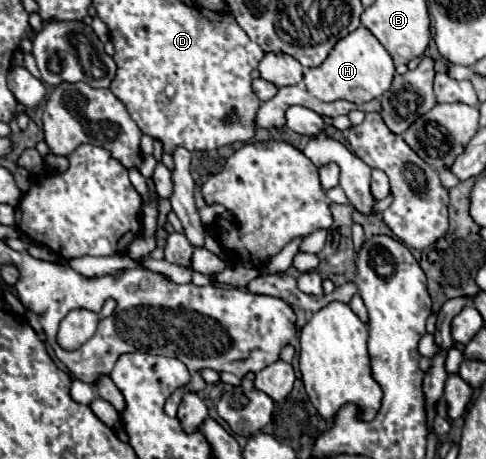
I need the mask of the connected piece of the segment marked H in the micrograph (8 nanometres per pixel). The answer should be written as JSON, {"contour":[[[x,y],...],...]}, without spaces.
{"contour":[[[359,26],[357,30],[341,38],[337,46],[333,46],[333,50],[329,52],[329,58],[325,58],[321,66],[305,68],[303,82],[307,90],[323,102],[349,100],[355,104],[363,104],[373,98],[379,98],[385,90],[389,90],[393,74],[395,74],[395,66],[389,52],[365,26]]]}

